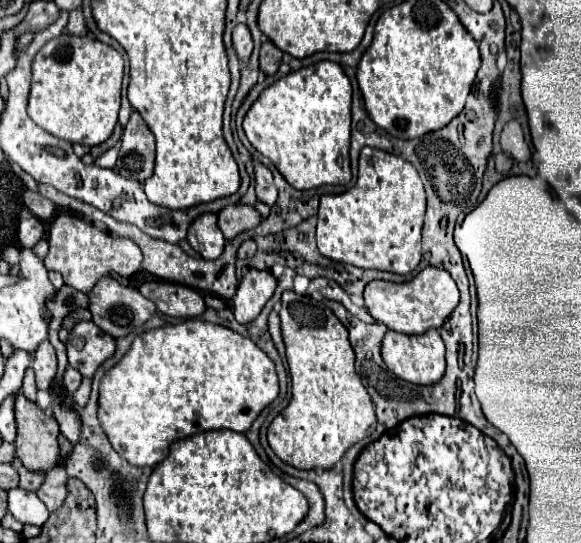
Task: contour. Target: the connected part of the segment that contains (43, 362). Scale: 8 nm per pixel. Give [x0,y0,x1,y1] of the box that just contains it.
[34,340,58,390]

